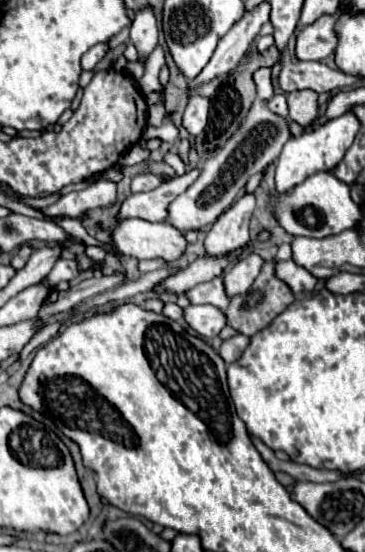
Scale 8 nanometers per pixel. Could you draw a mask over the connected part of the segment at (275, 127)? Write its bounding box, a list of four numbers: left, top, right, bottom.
[169,69,291,231]

